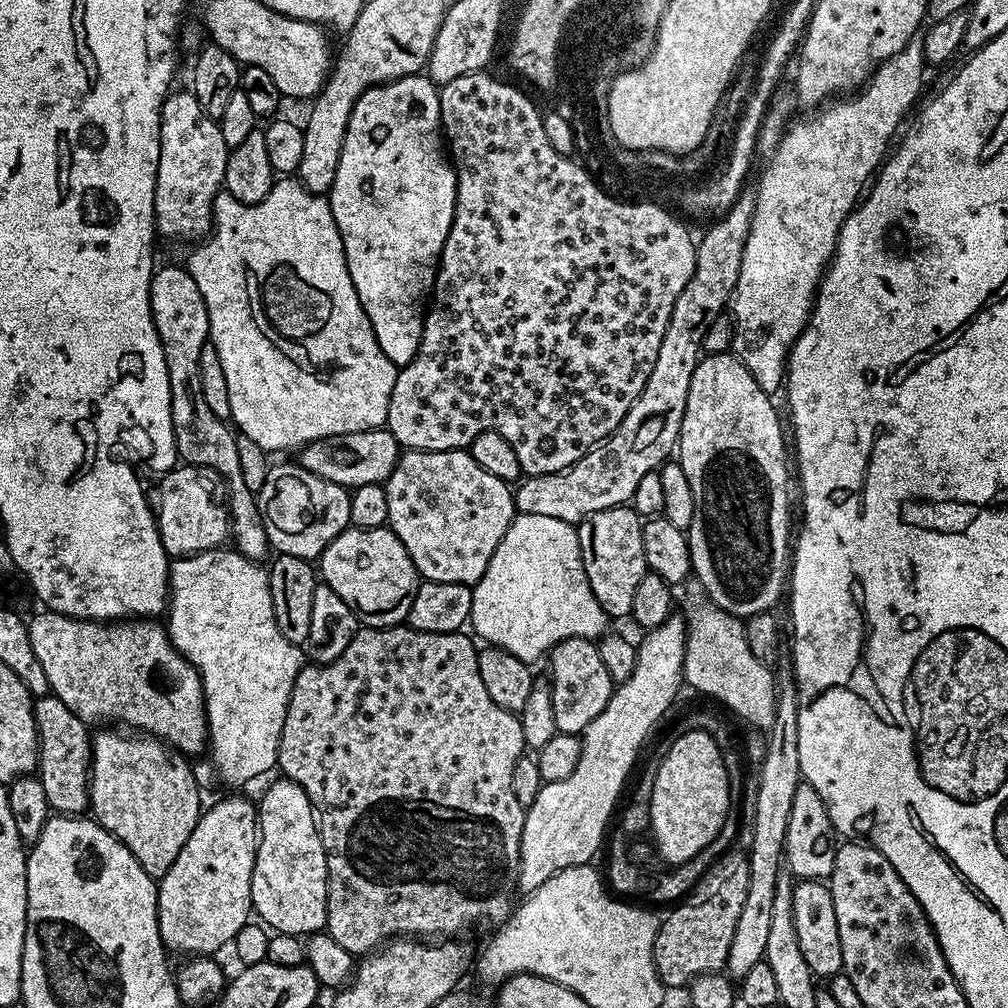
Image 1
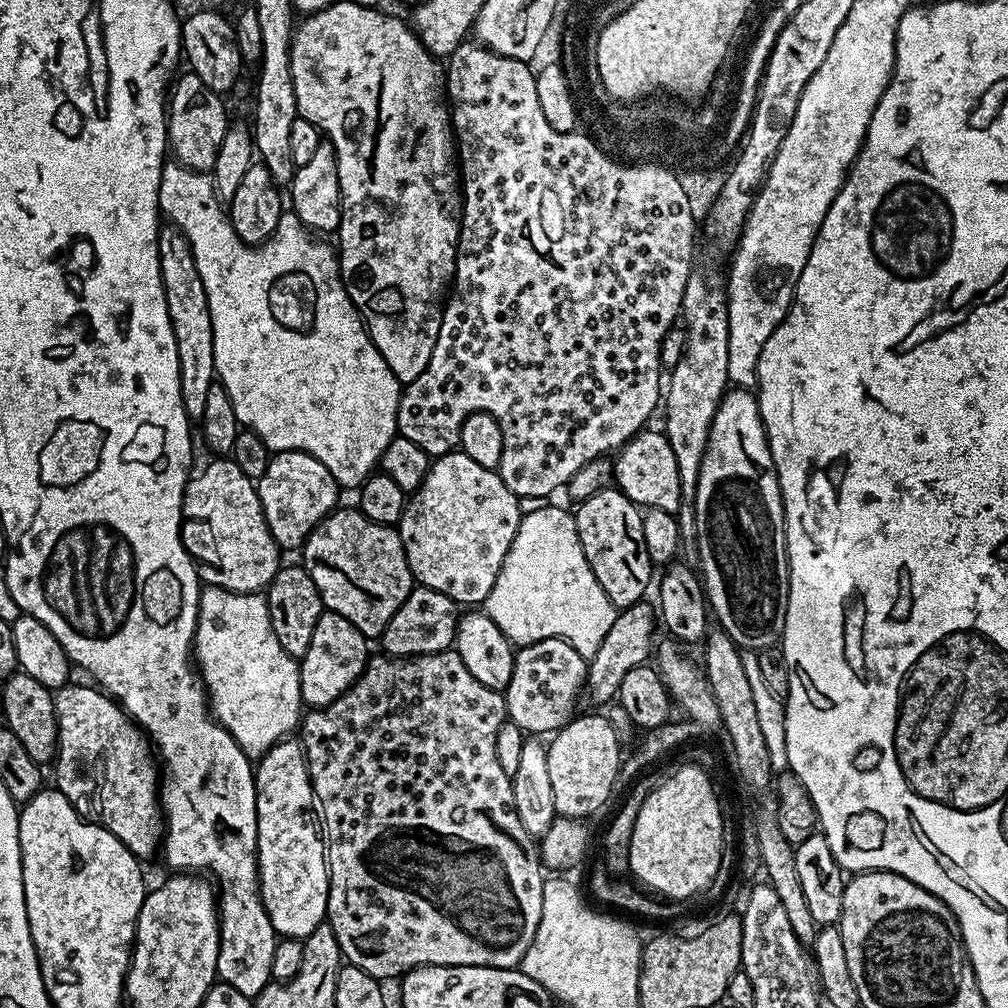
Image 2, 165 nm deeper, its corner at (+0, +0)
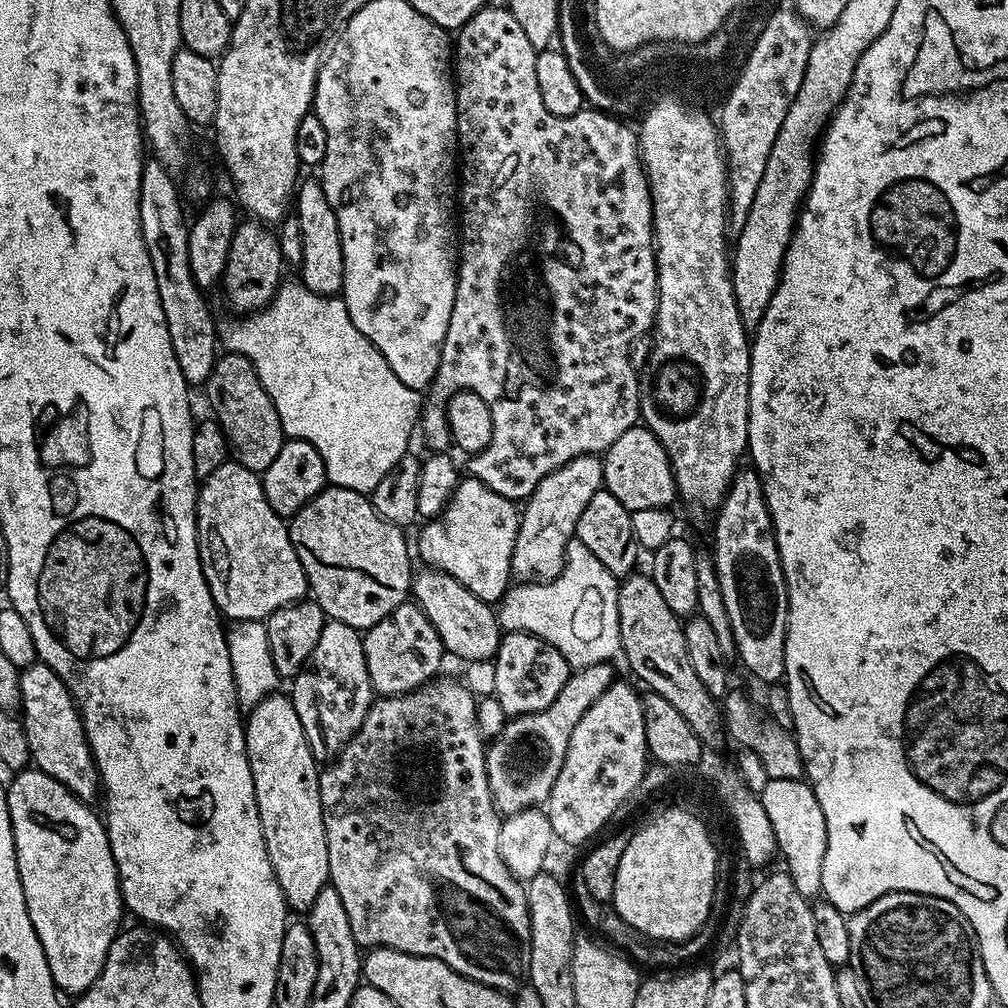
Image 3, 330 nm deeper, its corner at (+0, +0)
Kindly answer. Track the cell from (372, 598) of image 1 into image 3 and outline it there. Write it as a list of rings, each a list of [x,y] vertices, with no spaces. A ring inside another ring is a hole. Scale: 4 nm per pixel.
[[[325,486],[309,504],[291,517],[288,533],[308,579],[311,599],[316,601],[328,620],[346,622],[346,626],[367,630],[409,599],[414,567],[412,556],[408,553],[408,540],[404,537],[405,529],[382,519],[365,493]]]

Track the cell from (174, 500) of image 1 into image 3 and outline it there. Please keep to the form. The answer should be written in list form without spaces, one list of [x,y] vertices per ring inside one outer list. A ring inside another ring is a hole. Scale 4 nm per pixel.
[[[228,459],[214,474],[203,477],[196,494],[196,541],[200,547],[200,565],[216,607],[229,621],[267,621],[274,610],[295,604],[309,595],[308,579],[290,542],[285,517],[276,513],[264,493],[264,481],[255,472]]]

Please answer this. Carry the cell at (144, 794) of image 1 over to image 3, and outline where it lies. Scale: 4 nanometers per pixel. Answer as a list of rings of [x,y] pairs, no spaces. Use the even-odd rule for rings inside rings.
[[[43,662],[23,669],[20,673],[20,703],[24,712],[24,732],[28,735],[32,755],[31,763],[41,772],[50,774],[50,778],[62,782],[81,800],[91,801],[91,796],[98,792],[96,764],[80,720],[79,707],[66,690],[62,678],[58,678],[58,674],[54,674],[54,670]]]

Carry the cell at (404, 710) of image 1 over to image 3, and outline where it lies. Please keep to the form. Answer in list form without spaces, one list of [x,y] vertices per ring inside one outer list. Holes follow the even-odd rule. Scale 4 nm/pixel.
[[[433,679],[422,687],[401,696],[381,696],[373,699],[370,710],[362,722],[362,726],[346,742],[346,746],[335,760],[331,761],[320,773],[320,801],[324,815],[324,833],[328,847],[328,878],[330,887],[338,890],[342,898],[342,906],[346,909],[346,918],[350,918],[350,930],[354,930],[354,938],[361,949],[392,948],[396,952],[405,952],[415,956],[429,956],[445,960],[458,974],[471,980],[477,980],[499,992],[516,994],[520,983],[525,983],[528,970],[528,947],[530,946],[530,914],[528,913],[528,894],[525,885],[515,876],[508,873],[508,868],[498,854],[498,834],[502,823],[501,813],[496,811],[496,803],[490,794],[490,782],[486,774],[485,737],[478,730],[476,717],[477,693],[474,694],[464,684],[456,680]],[[430,739],[436,743],[436,760],[440,765],[436,768],[436,796],[428,801],[408,800],[402,789],[408,780],[404,776],[396,776],[396,768],[404,768],[408,760],[416,760],[420,756],[420,748],[416,744],[424,744]]]

